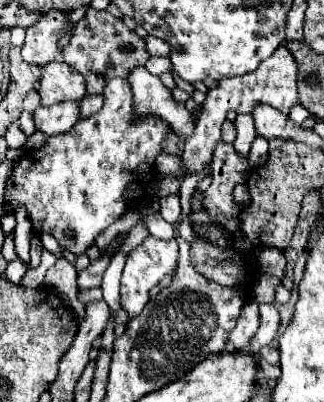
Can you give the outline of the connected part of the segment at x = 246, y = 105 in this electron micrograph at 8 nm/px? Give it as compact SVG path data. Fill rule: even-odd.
M280 45L274 55L266 61L262 61L258 65L258 69L254 69L252 73L246 73L242 77L228 77L228 79L222 79L218 83L216 89L210 89L208 95L206 95L206 101L202 105L202 115L198 117L196 121L196 129L194 133L186 139L186 145L184 145L184 151L180 155L180 161L182 161L182 169L188 173L188 175L196 175L200 173L206 165L212 163L212 153L214 153L214 147L218 145L220 141L220 127L226 119L226 113L230 109L234 109L236 113L250 113L252 107L256 103L268 103L272 107L276 107L280 113L288 115L290 107L298 105L298 91L296 91L296 75L298 75L298 69L296 69L296 63L290 55L290 51Z

